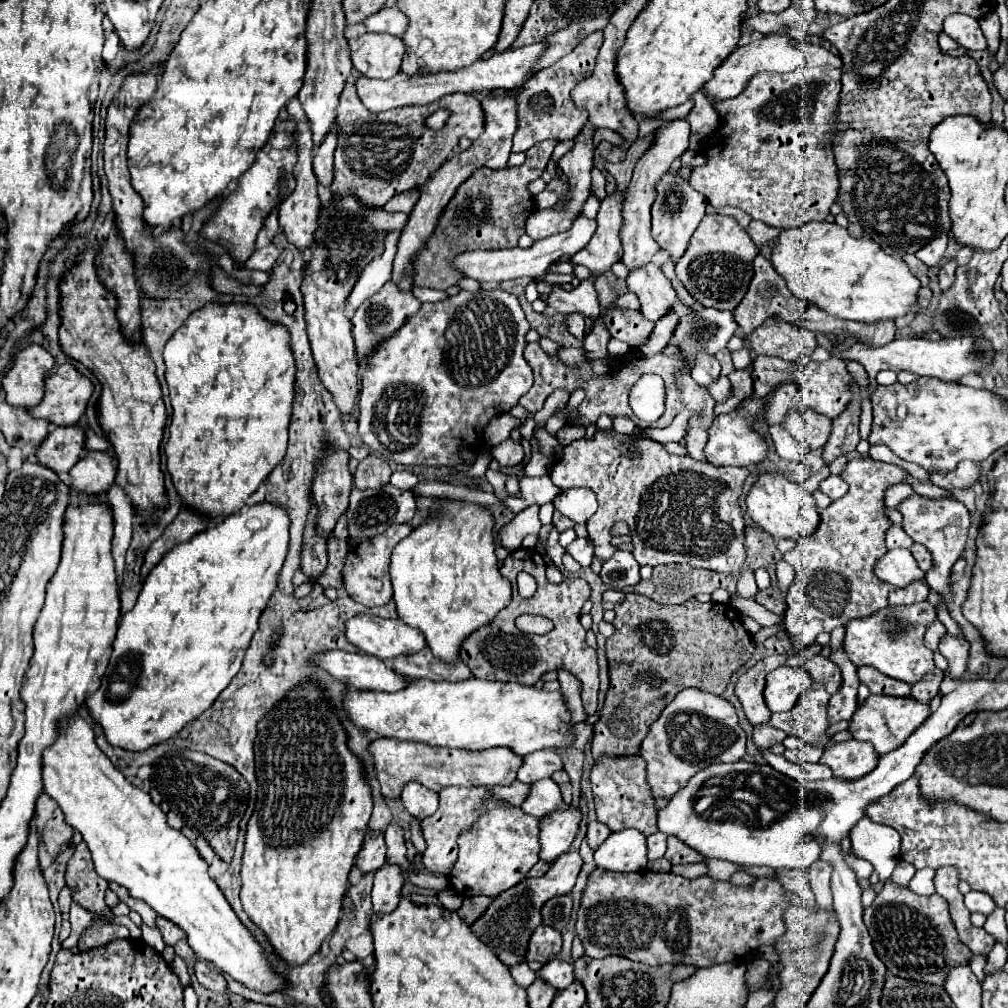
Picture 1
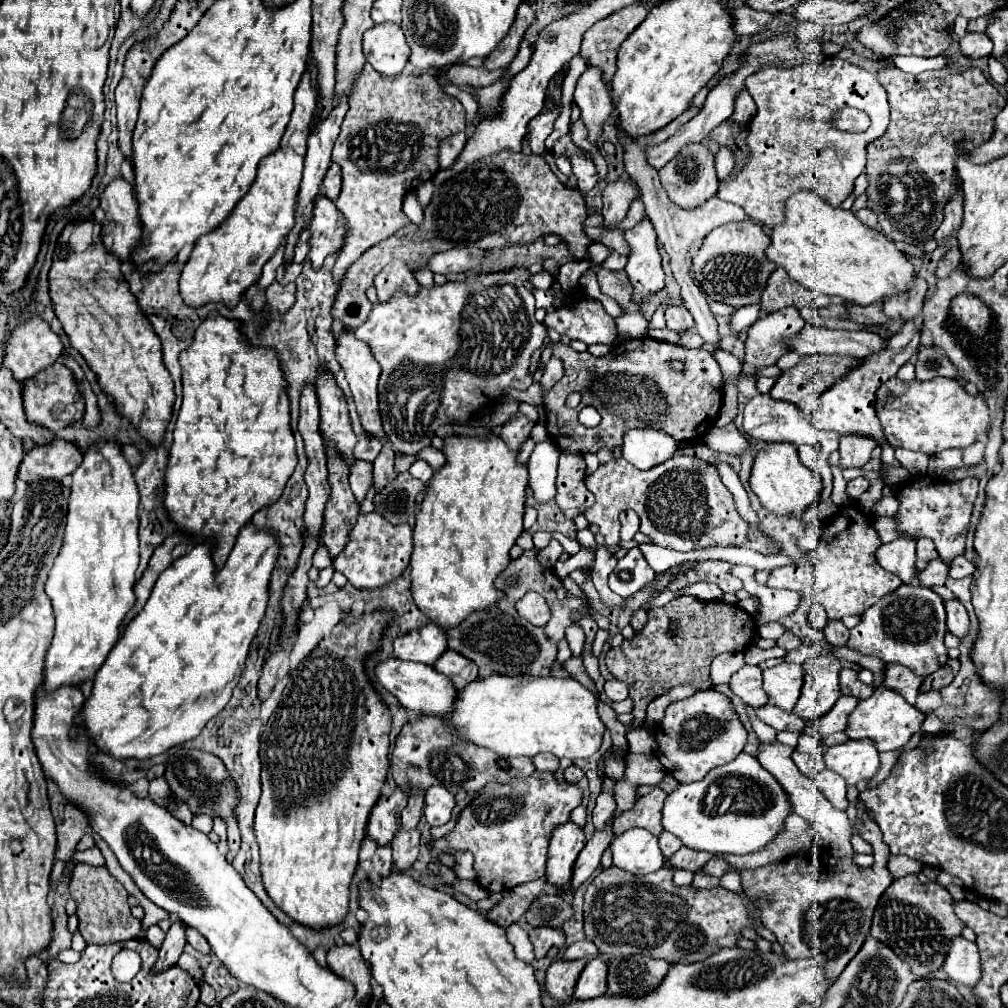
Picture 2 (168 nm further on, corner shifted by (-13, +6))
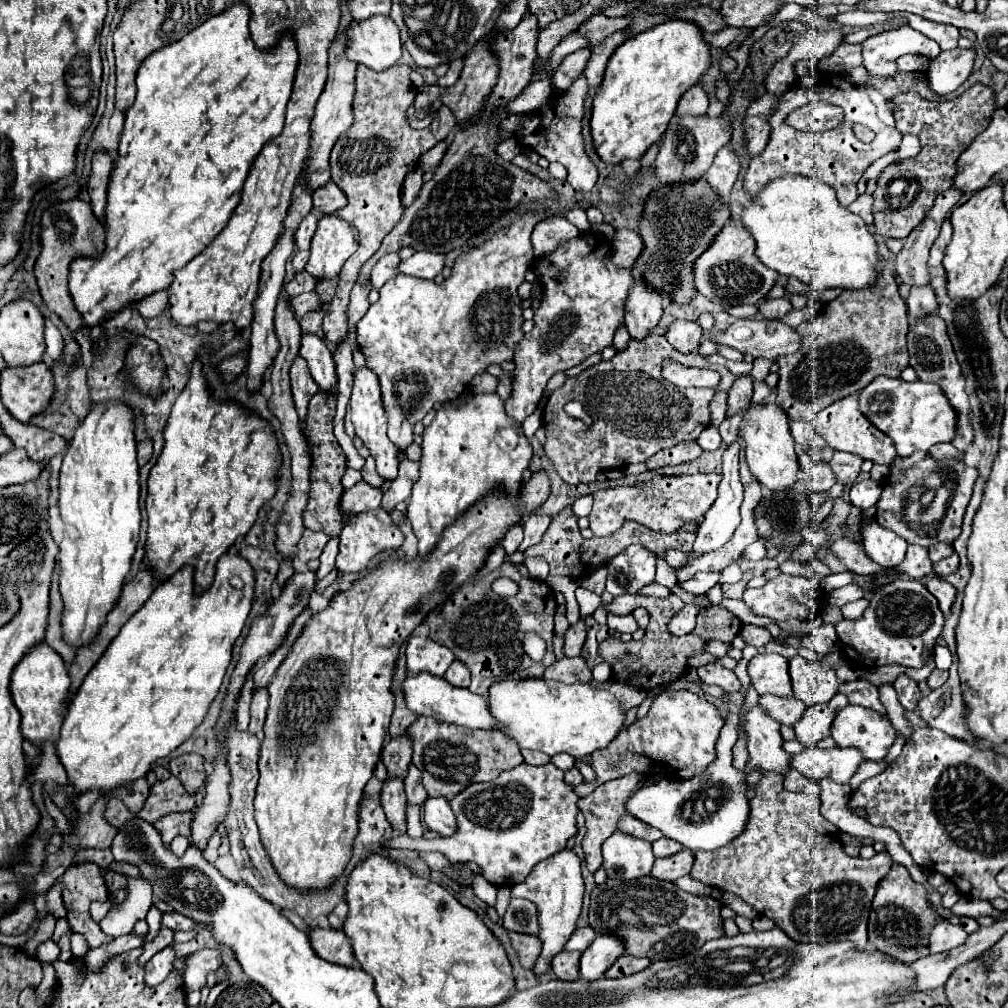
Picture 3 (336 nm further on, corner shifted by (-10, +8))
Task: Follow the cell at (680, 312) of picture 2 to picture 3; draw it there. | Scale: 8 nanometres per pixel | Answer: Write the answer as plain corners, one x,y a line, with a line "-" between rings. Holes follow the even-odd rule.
673,320
665,332
665,338
683,354
699,348
703,328
691,320

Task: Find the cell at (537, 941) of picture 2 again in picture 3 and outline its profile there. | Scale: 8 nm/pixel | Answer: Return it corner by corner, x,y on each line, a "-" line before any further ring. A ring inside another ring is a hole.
509,932
511,944
519,954
521,966
523,968
533,968
539,954
541,954
541,940
539,936
531,936
531,934
517,934
517,932

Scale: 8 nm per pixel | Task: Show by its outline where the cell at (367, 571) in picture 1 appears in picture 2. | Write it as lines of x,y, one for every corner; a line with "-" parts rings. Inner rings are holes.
378,512
360,514
348,534
344,550
332,560
332,568
342,572
348,578
348,582
356,588
376,588
400,576
410,562
410,554
412,554
412,528
408,524
392,526

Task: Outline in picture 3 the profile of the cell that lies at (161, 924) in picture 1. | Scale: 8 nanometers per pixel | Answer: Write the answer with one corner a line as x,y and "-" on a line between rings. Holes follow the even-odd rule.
167,946
159,950
147,964
145,964
145,984
155,986
167,978
167,974
173,970
175,962
175,950
173,946

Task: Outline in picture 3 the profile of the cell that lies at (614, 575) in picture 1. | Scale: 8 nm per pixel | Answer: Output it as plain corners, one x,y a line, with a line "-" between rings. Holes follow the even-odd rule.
633,544
617,554
609,564
607,592
613,596
637,594
655,578
653,552
641,544

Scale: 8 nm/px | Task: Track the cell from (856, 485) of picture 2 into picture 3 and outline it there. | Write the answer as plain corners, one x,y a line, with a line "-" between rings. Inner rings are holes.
861,480
861,482
855,482
849,490
849,496
851,496
851,502
859,508
871,508
873,504
877,504
879,496
883,492
883,486
875,480

